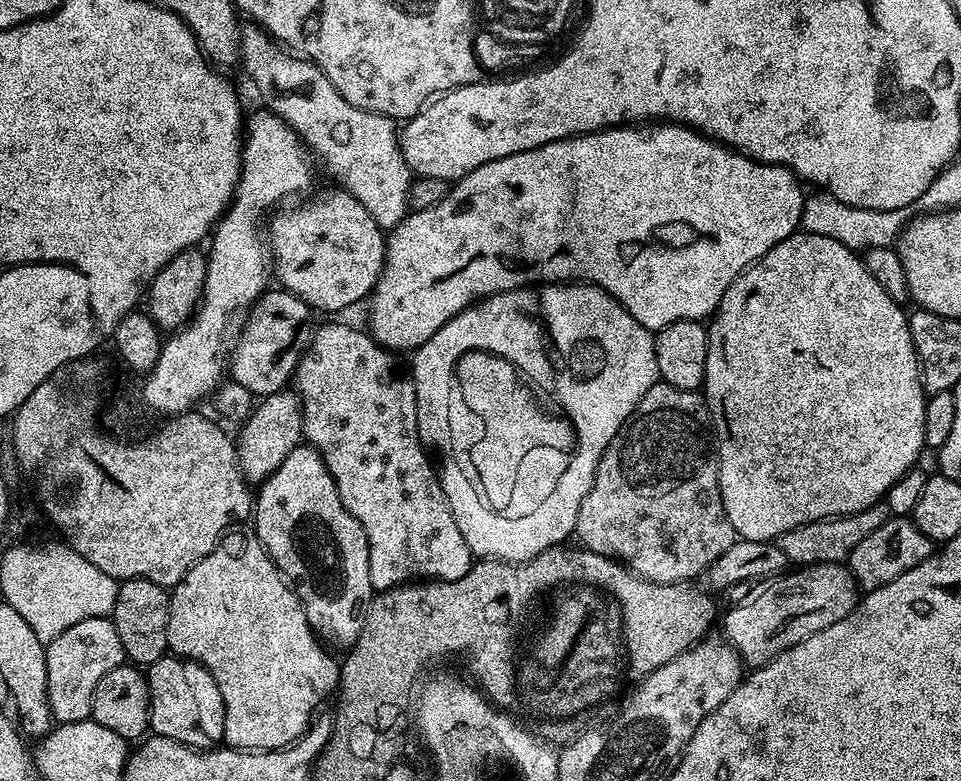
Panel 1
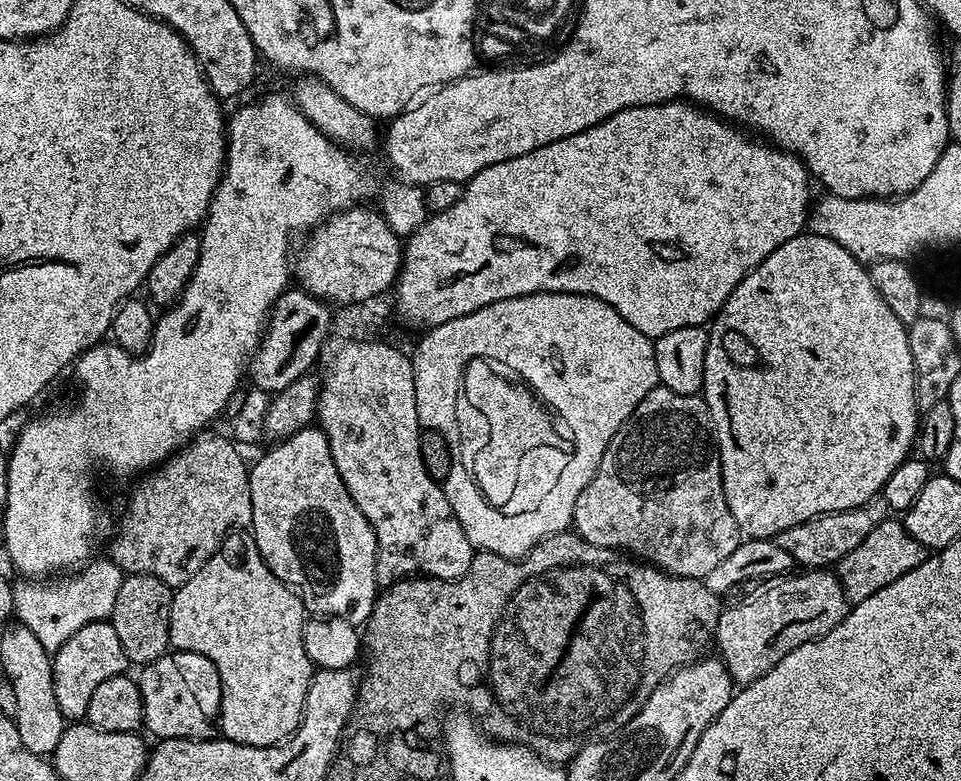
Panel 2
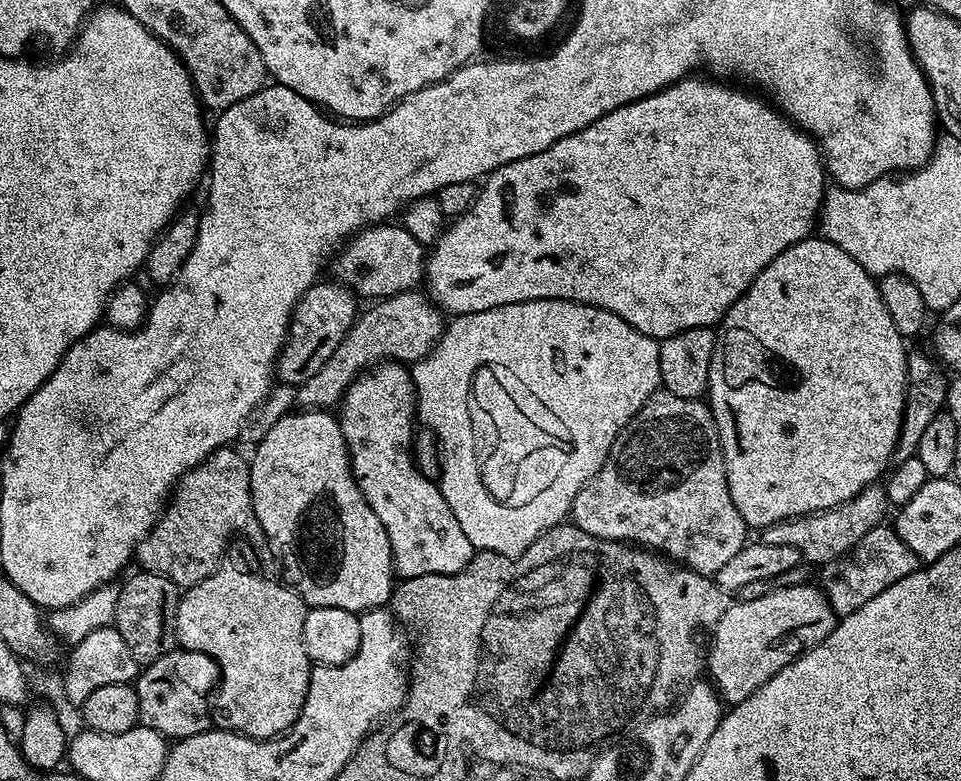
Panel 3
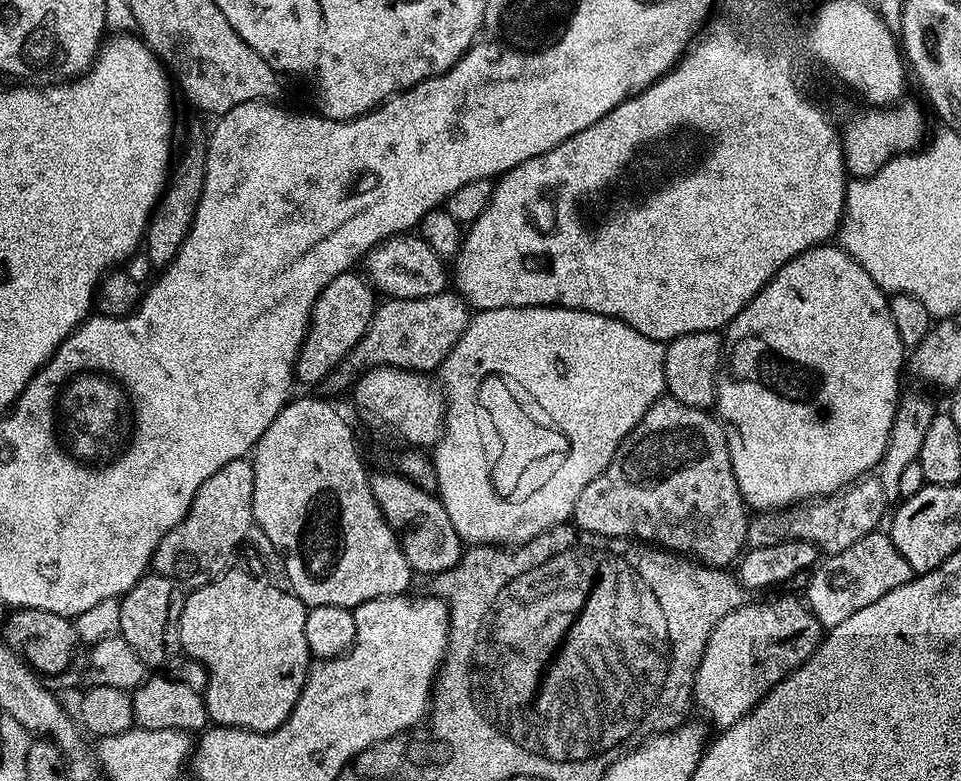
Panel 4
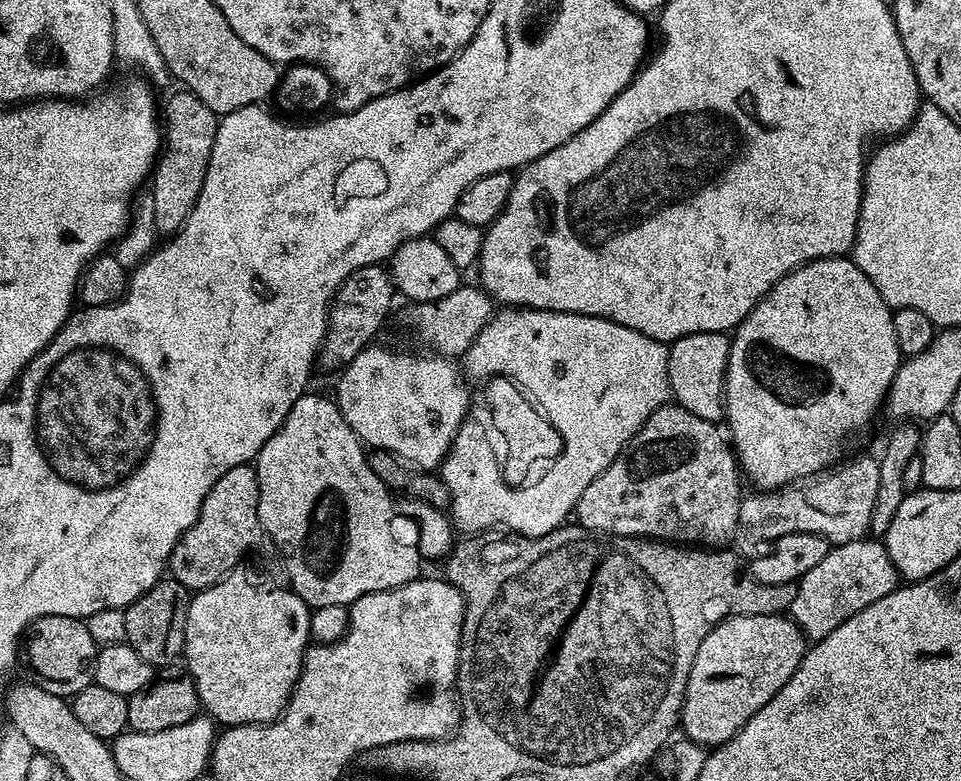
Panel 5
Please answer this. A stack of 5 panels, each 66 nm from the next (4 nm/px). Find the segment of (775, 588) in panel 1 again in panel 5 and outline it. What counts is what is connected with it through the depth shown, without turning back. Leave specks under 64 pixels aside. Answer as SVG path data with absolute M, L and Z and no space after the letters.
M788 614L729 616L727 620L721 620L712 627L710 634L706 634L706 638L702 638L702 646L698 646L698 654L694 654L694 666L690 666L690 678L686 682L680 710L683 735L708 750L734 738L734 734L738 734L738 730L742 730L742 726L746 726L746 722L750 722L750 718L754 718L754 714L758 714L758 710L762 710L762 706L766 706L766 702L770 702L770 698L790 682L809 647L804 632Z

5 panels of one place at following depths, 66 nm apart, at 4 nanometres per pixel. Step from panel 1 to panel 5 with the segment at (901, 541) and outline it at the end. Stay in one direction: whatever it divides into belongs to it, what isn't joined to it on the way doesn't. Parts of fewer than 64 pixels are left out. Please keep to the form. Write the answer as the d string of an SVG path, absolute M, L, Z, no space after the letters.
M865 538L829 547L826 558L796 584L796 597L790 615L809 641L820 640L830 630L838 630L842 622L854 618L858 610L866 610L878 598L886 598L901 587L902 577L890 558L883 539Z

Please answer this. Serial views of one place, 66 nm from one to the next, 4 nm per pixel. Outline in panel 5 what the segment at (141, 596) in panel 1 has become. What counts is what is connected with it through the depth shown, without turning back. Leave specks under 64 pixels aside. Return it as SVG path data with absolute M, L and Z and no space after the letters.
M162 578L153 588L146 590L142 598L123 609L126 618L126 642L134 651L142 654L142 658L146 658L153 669L160 670L183 657L189 599L189 589L183 588L177 580Z

